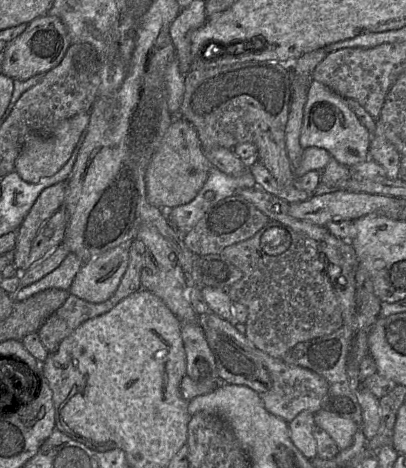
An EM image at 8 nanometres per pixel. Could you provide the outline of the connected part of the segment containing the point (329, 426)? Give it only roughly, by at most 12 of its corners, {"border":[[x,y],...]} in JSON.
{"border":[[322,409],[314,423],[333,438],[349,448],[361,425]]}

